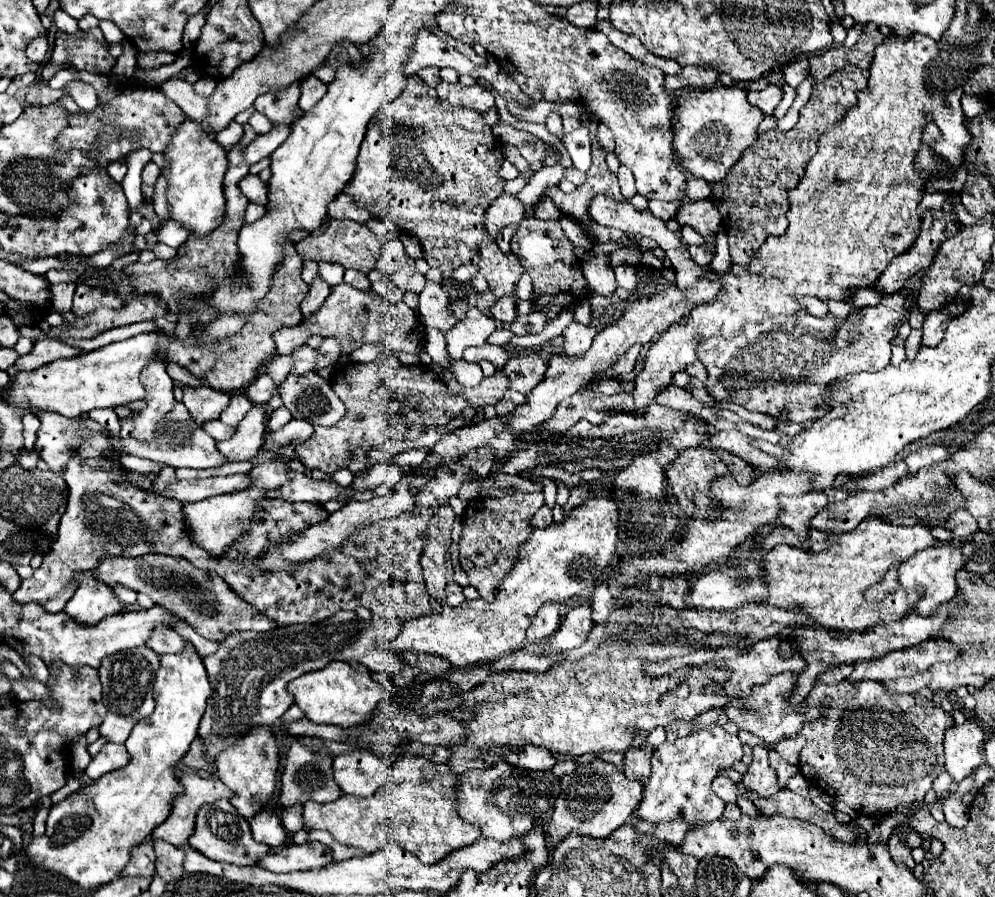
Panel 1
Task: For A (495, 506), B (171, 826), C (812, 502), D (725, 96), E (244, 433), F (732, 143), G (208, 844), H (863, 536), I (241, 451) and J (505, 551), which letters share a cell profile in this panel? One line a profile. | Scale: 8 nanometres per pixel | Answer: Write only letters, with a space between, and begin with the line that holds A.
A J
B
C
D F
E I
G
H

